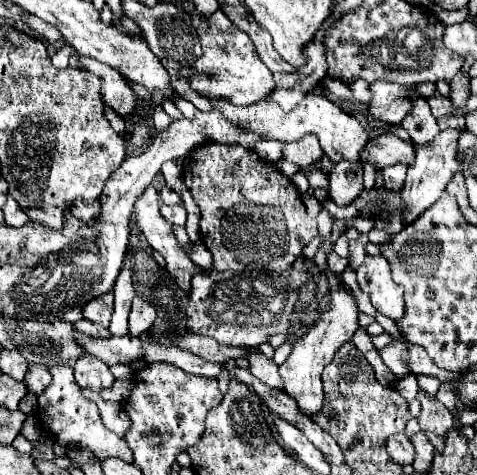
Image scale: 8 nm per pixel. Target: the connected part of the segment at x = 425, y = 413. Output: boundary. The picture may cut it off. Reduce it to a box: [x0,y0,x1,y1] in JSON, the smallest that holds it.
[418,391,454,437]

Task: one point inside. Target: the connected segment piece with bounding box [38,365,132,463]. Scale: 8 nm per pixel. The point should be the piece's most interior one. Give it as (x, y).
(75, 421)

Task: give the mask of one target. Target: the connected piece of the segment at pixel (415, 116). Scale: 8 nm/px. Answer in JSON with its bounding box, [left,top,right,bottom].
[400,95,440,145]

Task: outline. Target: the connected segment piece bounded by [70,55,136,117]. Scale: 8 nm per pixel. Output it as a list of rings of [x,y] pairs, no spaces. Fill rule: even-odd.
[[[72,55],[70,65],[76,65],[76,63],[84,65],[86,71],[90,71],[90,73],[100,77],[100,81],[102,81],[102,99],[114,111],[118,111],[120,117],[126,117],[134,109],[136,95],[130,89],[130,85],[126,83],[126,79],[120,77],[120,73],[114,67],[104,65],[98,59],[88,57],[88,55]]]

